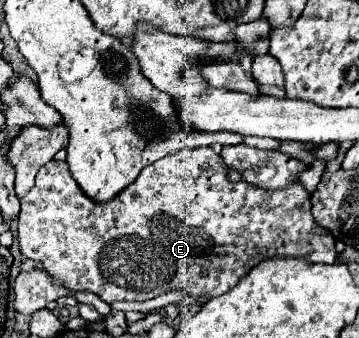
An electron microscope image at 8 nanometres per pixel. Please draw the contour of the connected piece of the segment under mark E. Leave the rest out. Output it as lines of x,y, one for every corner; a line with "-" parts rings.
196,147
196,149
184,149
178,151
174,155
166,155
158,161
154,161
152,165
144,167
142,173
138,175
138,179
126,187
118,197
114,197
108,203
94,203
92,199
88,199
82,189
78,187
78,183
72,179
70,171
68,171
68,163
64,161
50,161
48,165
40,167
38,175
36,175
36,185
20,199
20,215
18,215
18,241
20,241
20,251
24,257
28,259
40,259
40,263
44,265
44,269
48,271
48,275
52,275
56,285
62,285
70,291
90,291
94,295
98,295
102,301
106,303
114,303
114,301
146,301
146,299
154,299
158,295
164,295
166,291
172,289
182,289
192,297
218,297
222,293
226,293
228,289
232,289
240,277
244,277
252,267
256,267
260,261
264,259
272,259
278,257
282,251
282,257
298,257
298,259
306,259
310,263
336,263
336,249
334,249
334,235
320,227
312,213
310,213
310,193
304,189
304,185
300,183
300,179
296,179
292,185
288,185
286,189
276,189
276,191
266,191
260,189
248,181
238,181
232,183
228,179
228,167
222,161
222,157
218,153
214,153
210,147

